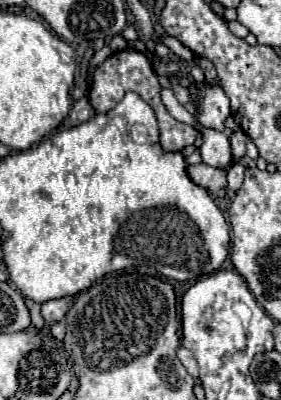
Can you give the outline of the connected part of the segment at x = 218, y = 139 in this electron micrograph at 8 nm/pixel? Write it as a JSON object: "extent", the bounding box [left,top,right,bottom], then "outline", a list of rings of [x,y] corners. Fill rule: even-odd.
{"extent":[201,126,231,168],"outline":[[[201,126],[203,132],[203,144],[201,144],[201,158],[205,164],[209,166],[217,166],[223,168],[231,162],[231,146],[229,146],[229,138],[213,128],[205,128]]]}

